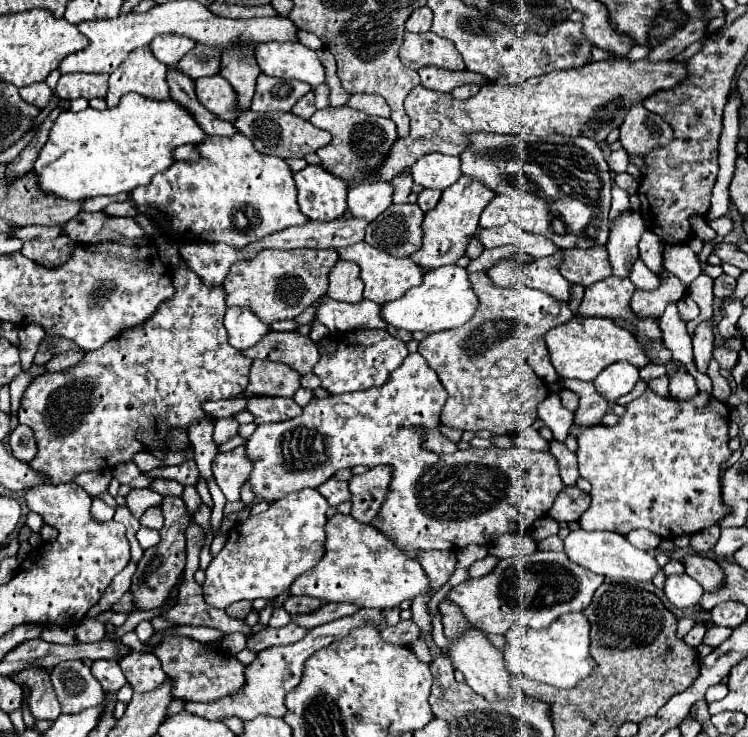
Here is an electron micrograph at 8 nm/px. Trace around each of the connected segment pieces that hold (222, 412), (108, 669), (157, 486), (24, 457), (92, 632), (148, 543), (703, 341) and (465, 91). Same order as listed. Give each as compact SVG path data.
M224 399L224 401L208 401L204 403L202 411L206 415L212 415L214 419L220 419L220 417L232 417L240 411L246 409L246 399Z
M104 659L94 661L92 675L100 681L100 685L106 693L118 693L126 685L126 677L120 671L120 665L116 661L104 661Z
M157 478L153 480L149 489L160 493L162 496L175 495L180 497L183 493L184 486L174 480Z
M16 425L16 429L12 431L10 439L10 449L12 449L12 455L20 461L32 461L36 457L36 439L34 439L34 431L28 427L28 425Z
M84 619L82 623L76 625L76 639L78 641L84 641L84 643L94 643L94 641L100 641L104 639L106 635L106 625L102 621L96 621L96 619Z
M140 527L140 531L136 533L136 537L138 537L142 549L150 549L150 547L154 547L154 545L160 543L160 533L154 531L154 529L148 529L148 527Z
M714 317L702 321L692 335L692 345L694 345L694 361L700 373L708 371L708 361L712 359L712 349L714 349Z
M466 83L466 85L456 87L456 89L452 91L452 95L454 95L456 99L470 99L470 97L474 97L478 91L480 91L480 85L476 85L476 83Z

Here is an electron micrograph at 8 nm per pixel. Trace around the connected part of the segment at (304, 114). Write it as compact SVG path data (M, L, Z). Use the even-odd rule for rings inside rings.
M312 91L308 95L304 95L304 99L300 99L300 103L296 103L292 109L292 113L302 119L310 119L314 111L316 111L316 107L314 107L314 93Z

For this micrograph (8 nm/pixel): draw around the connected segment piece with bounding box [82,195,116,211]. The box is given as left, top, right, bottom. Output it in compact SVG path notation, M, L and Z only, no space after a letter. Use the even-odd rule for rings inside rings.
M96 197L96 199L88 199L86 203L84 203L84 207L82 209L86 209L86 211L102 211L108 203L114 203L116 199L108 199L108 197Z

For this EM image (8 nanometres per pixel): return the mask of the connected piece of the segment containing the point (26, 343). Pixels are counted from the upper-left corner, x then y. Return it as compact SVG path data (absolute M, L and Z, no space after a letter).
M28 325L28 327L20 329L20 355L22 355L22 369L24 371L30 369L42 337L44 337L44 329L40 325Z

